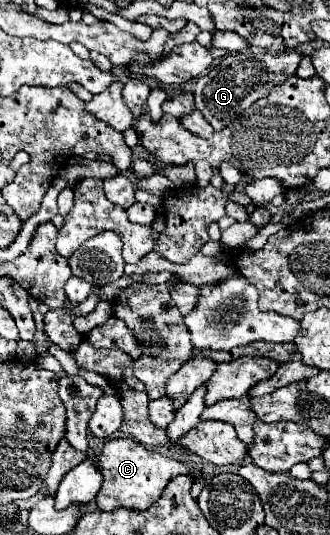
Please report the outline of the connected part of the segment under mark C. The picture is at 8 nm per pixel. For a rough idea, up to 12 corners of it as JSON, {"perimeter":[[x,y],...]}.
{"perimeter":[[130,438],[98,458],[100,510],[146,510],[194,468]]}

